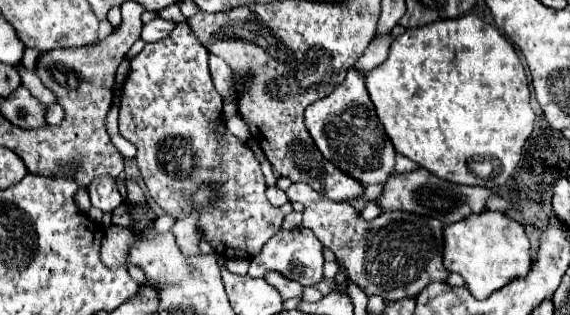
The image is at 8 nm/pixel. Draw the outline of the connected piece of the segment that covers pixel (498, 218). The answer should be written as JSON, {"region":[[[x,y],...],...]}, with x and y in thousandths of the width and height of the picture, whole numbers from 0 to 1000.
{"region":[[[846,670],[842,683],[821,683],[821,695],[779,721],[779,848],[789,867],[811,873],[835,949],[853,949],[902,879],[923,873],[930,835],[930,765],[919,721],[884,676]]]}

